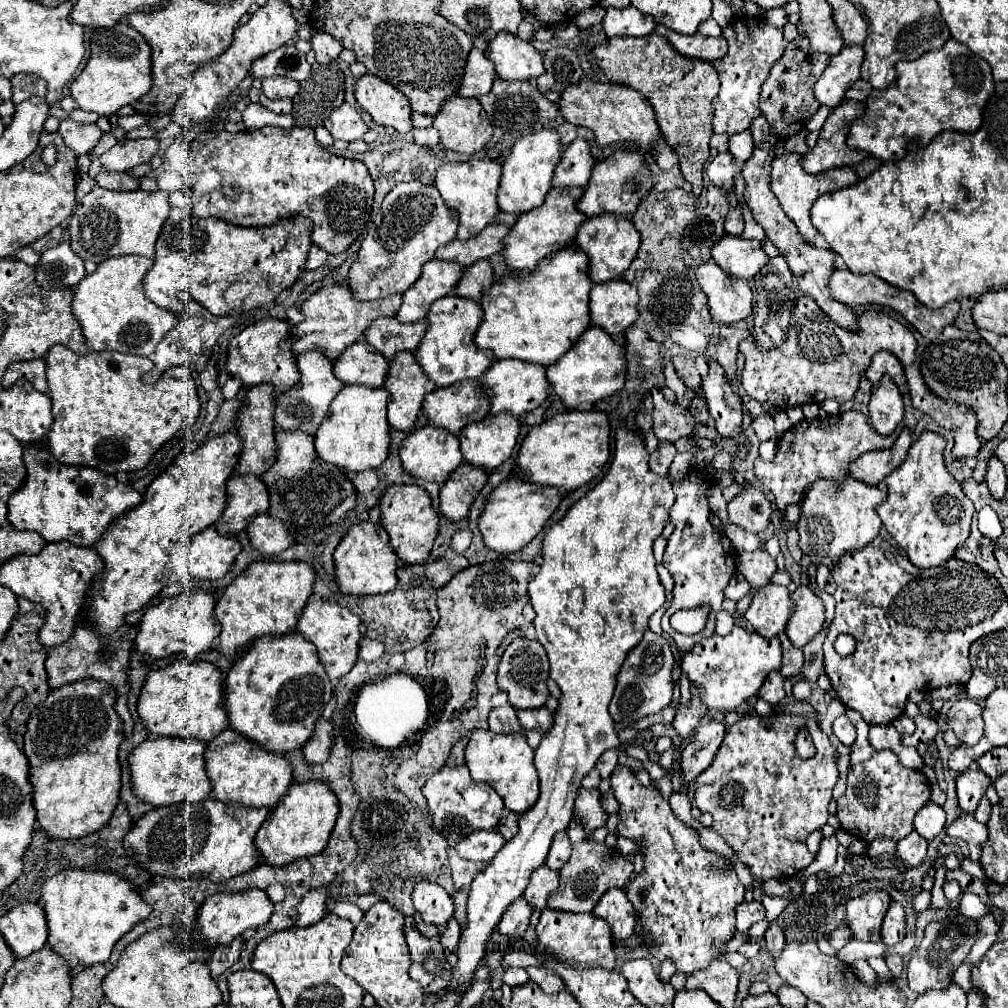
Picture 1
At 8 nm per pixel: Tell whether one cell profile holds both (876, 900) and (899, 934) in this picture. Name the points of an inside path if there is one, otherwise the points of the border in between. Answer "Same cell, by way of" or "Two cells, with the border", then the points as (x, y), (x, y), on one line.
Two cells, with the border (880, 940), (882, 921), (892, 902)

